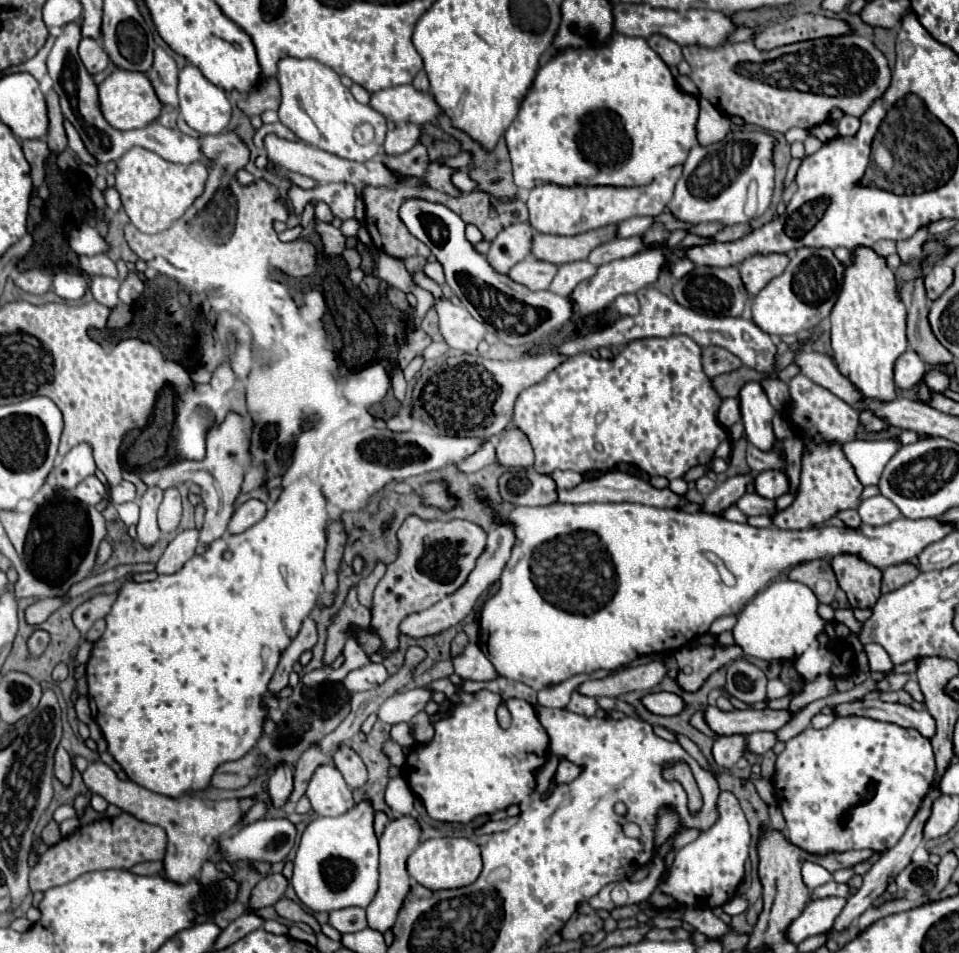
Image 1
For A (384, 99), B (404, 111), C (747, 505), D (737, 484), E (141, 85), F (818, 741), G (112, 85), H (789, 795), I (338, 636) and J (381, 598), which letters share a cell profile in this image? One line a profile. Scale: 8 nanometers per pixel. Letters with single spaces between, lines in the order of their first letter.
A B
C
D
E G
F H
I
J

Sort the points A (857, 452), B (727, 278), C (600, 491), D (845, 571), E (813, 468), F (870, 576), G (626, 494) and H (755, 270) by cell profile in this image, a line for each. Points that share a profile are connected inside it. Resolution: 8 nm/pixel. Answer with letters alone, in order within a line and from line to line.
A
B
C G
D F
E
H

